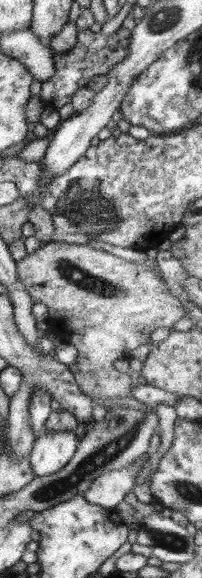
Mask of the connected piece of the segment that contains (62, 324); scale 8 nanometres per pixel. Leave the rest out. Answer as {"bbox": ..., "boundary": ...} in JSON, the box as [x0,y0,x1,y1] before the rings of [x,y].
{"bbox":[17,241,186,398],"boundary":[[[50,241],[46,245],[40,245],[36,249],[34,254],[27,254],[26,257],[19,259],[17,261],[19,271],[19,280],[25,285],[26,289],[32,297],[32,303],[42,303],[48,307],[49,314],[49,324],[51,325],[51,331],[59,335],[59,338],[65,342],[70,343],[78,351],[78,360],[74,365],[70,365],[70,372],[73,374],[74,381],[78,385],[79,389],[85,395],[90,398],[130,398],[130,390],[132,390],[132,383],[129,377],[129,373],[122,374],[114,368],[115,360],[130,360],[132,358],[132,351],[138,349],[141,345],[148,344],[151,342],[151,334],[158,328],[174,328],[174,324],[178,320],[186,316],[186,311],[184,311],[183,299],[176,296],[173,289],[167,284],[166,281],[156,273],[154,268],[146,266],[143,264],[138,264],[138,262],[132,262],[130,260],[125,260],[124,258],[118,257],[116,255],[110,254],[102,249],[102,247],[90,247],[89,244],[73,244],[63,241]]]}

